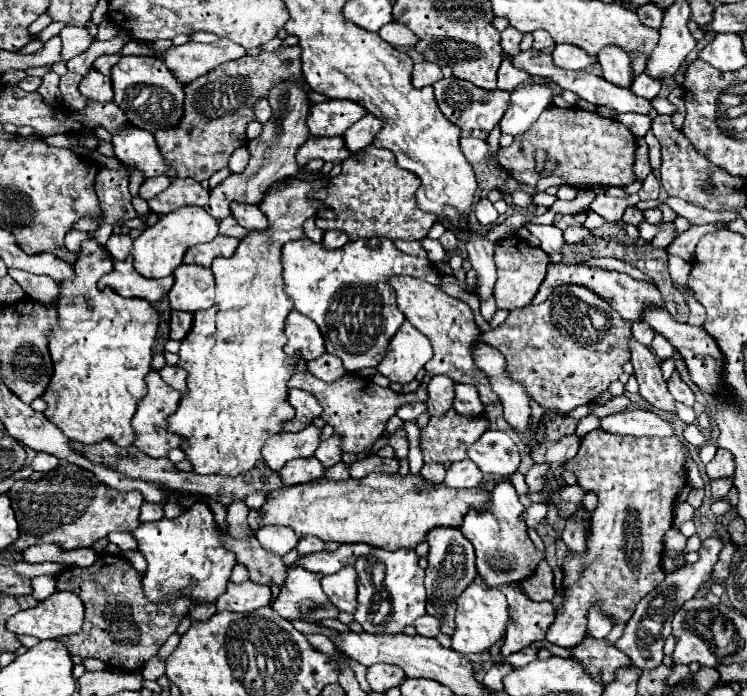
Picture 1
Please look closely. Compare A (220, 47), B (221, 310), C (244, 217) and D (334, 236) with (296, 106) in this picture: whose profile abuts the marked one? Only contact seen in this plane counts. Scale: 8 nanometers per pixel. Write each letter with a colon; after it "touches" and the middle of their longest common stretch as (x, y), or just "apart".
A: apart
B: touches (274, 183)
C: touches (240, 202)
D: apart

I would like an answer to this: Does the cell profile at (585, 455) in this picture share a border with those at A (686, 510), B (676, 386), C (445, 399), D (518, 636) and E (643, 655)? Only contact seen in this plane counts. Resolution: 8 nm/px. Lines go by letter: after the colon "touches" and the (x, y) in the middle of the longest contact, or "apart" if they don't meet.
A: touches (673, 513)
B: apart
C: apart
D: touches (550, 625)
E: touches (643, 597)

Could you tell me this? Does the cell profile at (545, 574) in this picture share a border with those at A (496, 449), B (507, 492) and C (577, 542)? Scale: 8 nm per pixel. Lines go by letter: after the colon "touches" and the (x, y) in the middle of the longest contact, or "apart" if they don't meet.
A: apart
B: touches (534, 571)
C: apart

